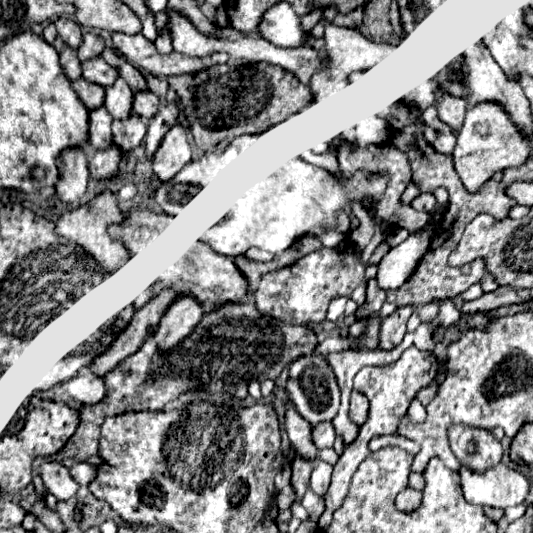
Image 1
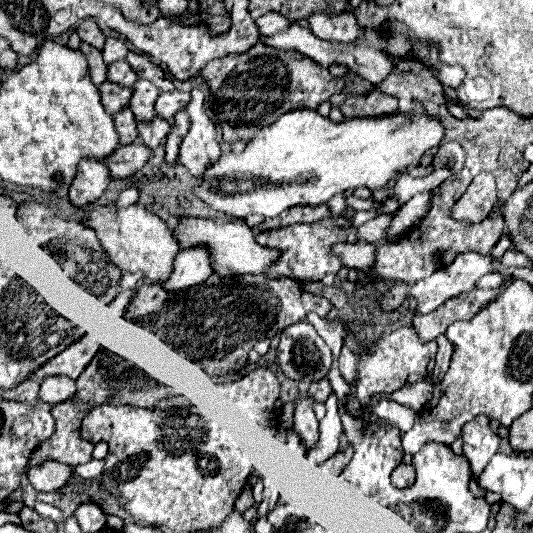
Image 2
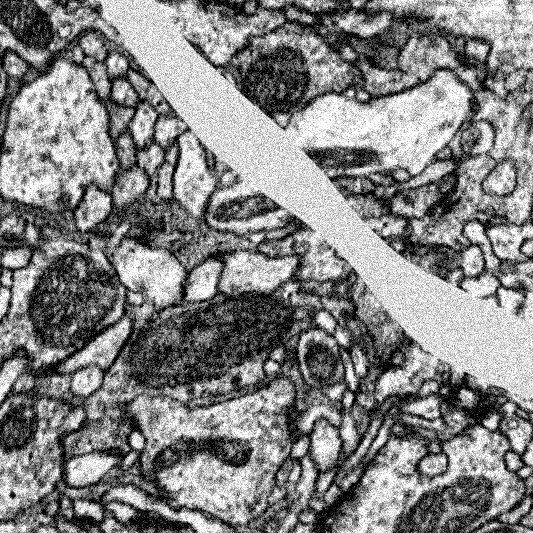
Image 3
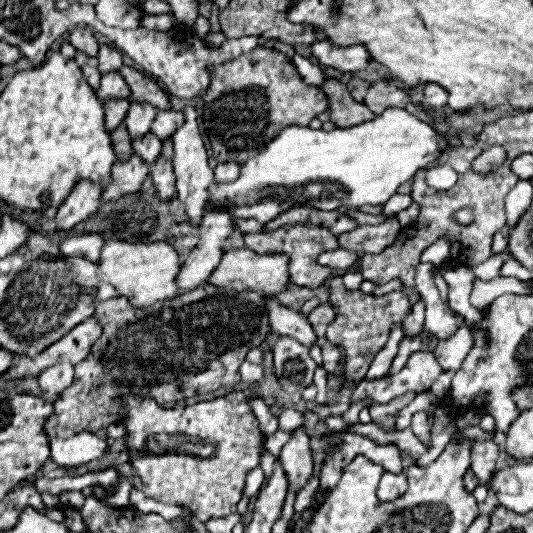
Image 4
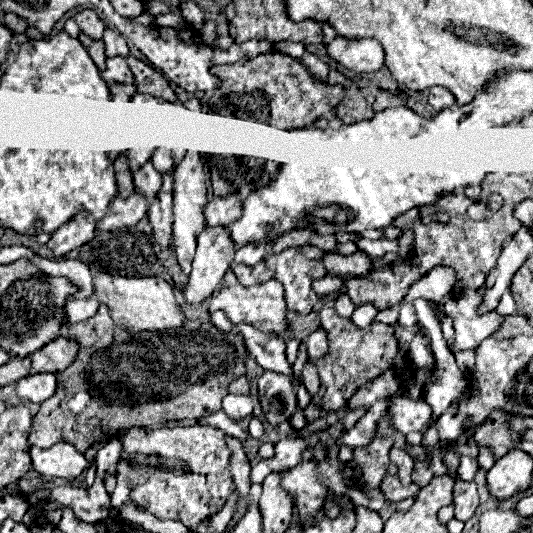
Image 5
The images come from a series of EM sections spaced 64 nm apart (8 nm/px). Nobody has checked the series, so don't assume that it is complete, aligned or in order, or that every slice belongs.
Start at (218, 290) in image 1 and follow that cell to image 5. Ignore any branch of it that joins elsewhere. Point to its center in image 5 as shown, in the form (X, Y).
(262, 305)

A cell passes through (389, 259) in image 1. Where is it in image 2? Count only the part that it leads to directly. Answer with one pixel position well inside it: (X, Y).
(410, 214)

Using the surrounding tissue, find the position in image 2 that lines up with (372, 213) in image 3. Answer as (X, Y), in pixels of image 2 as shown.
(336, 238)

